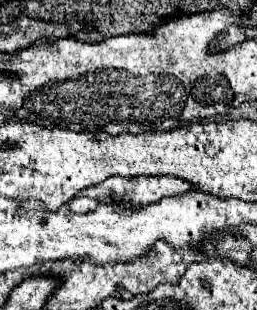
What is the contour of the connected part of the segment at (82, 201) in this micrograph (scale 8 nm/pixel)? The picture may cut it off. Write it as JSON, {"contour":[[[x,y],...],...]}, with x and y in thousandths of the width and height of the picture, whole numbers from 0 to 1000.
{"contour":[[[296,632],[288,645],[265,652],[265,665],[280,671],[280,684],[304,684],[304,690],[327,690],[327,684],[358,684],[381,652],[366,639],[327,639],[327,632]]]}

